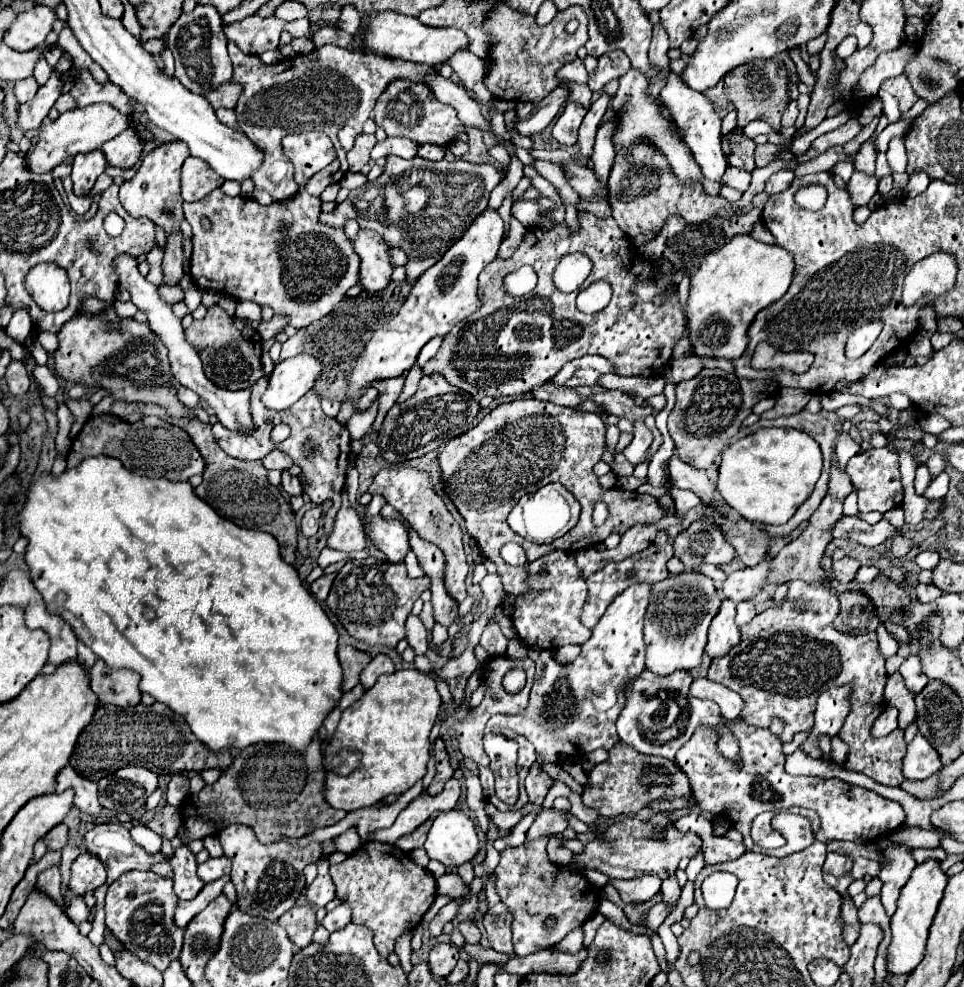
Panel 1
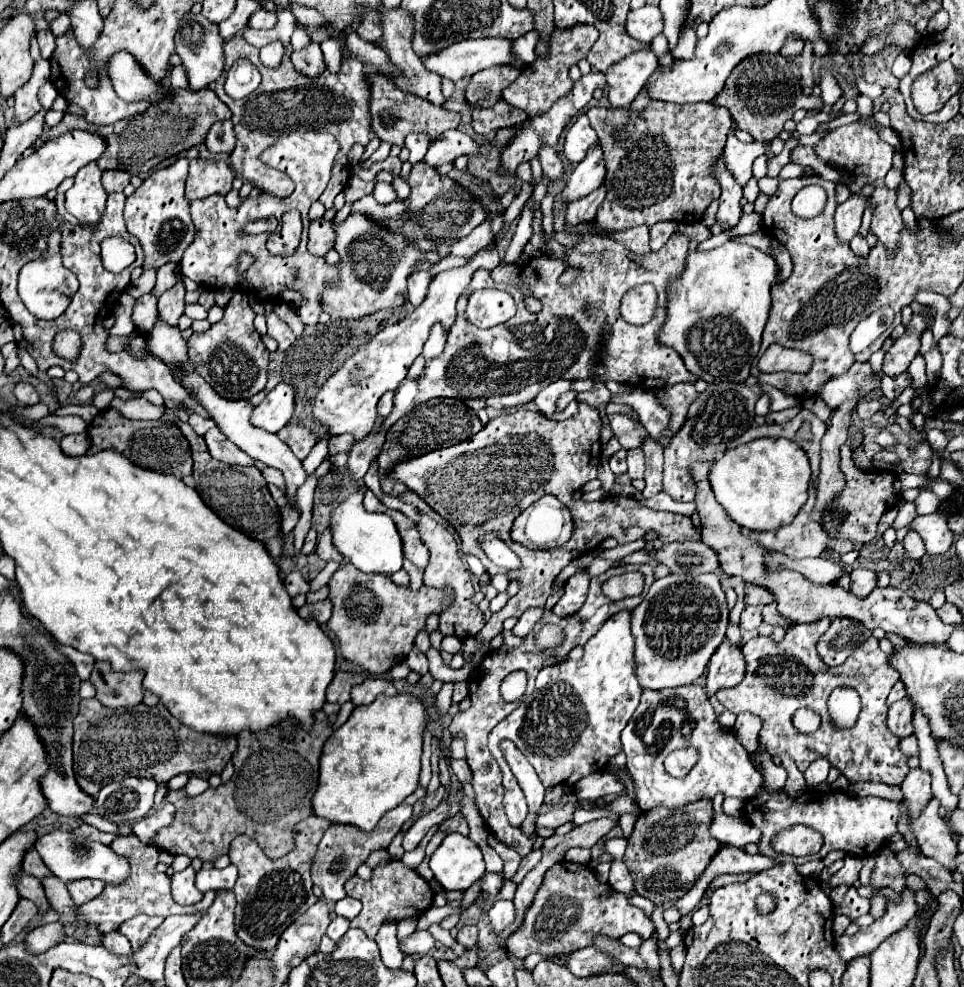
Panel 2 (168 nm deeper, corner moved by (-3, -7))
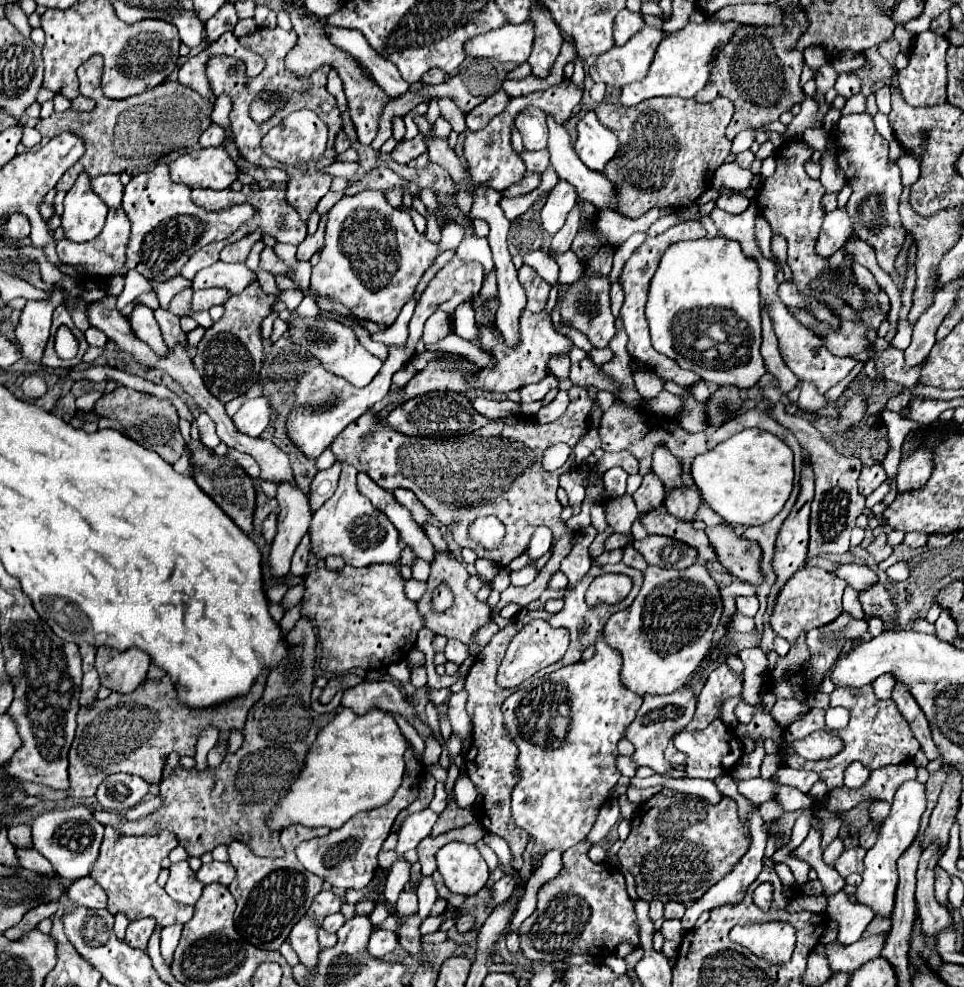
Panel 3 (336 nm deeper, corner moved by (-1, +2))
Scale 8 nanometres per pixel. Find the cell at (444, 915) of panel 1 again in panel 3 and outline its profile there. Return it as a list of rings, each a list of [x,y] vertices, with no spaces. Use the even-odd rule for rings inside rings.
[[[374,930],[368,942],[368,950],[376,958],[382,958],[384,954],[394,952],[396,946],[398,946],[398,934],[388,932],[388,930]]]

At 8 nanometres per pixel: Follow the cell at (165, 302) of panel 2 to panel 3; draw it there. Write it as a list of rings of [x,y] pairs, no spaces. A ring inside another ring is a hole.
[[[158,308],[158,310],[156,310],[156,320],[158,320],[158,324],[160,324],[164,342],[166,342],[168,346],[174,346],[174,342],[182,342],[182,338],[186,338],[186,334],[184,334],[182,328],[180,328],[178,316],[176,316],[174,312],[164,310],[164,308]]]

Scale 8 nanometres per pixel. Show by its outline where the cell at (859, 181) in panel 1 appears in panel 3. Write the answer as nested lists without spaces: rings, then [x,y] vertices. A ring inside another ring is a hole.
[[[836,208],[824,216],[824,224],[818,236],[818,250],[824,256],[832,256],[838,248],[842,248],[850,236],[854,234],[850,216],[846,214],[846,208]]]

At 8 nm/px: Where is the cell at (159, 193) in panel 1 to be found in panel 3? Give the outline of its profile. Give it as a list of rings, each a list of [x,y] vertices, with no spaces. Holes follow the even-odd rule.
[[[168,162],[156,164],[152,170],[132,176],[132,180],[124,188],[122,208],[126,210],[132,222],[126,270],[134,268],[144,278],[152,278],[158,282],[174,278],[178,270],[184,266],[184,262],[190,258],[190,254],[210,244],[212,240],[228,238],[242,224],[246,224],[258,214],[258,210],[252,204],[240,204],[220,212],[206,212],[198,208],[190,198],[190,188],[186,184],[172,182]]]

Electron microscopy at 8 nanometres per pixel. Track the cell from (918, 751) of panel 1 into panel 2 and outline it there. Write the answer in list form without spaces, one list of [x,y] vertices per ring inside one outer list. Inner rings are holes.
[[[910,769],[908,777],[900,785],[904,793],[904,803],[908,805],[910,815],[920,815],[922,807],[932,799],[930,791],[930,775],[922,769]]]

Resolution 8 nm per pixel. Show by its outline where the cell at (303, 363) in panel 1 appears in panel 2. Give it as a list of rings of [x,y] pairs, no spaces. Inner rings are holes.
[[[278,383],[252,411],[252,425],[268,433],[278,433],[294,413],[294,387]]]

